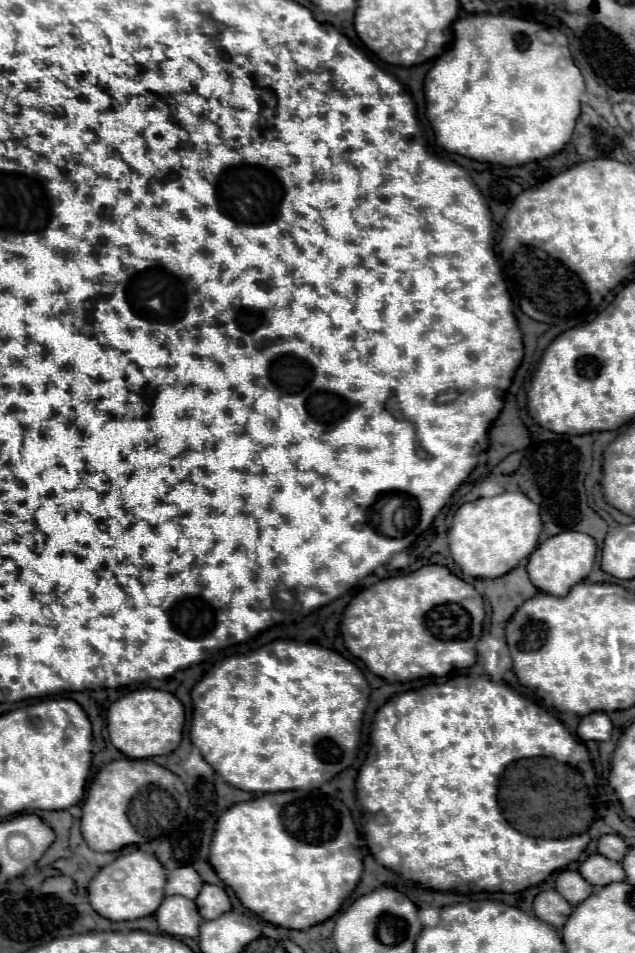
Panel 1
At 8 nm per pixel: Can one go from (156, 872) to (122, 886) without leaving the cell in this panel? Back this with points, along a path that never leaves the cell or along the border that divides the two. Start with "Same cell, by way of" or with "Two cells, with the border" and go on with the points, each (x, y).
Same cell, by way of (133, 876)

